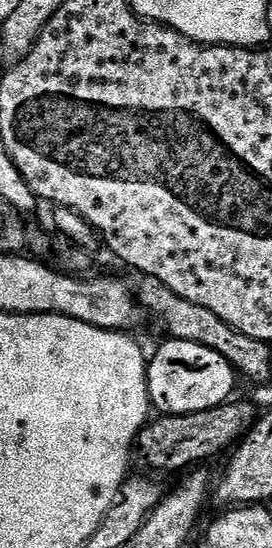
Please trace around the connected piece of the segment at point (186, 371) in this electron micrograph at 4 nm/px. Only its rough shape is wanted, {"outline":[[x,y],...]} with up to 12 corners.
{"outline":[[167,340],[147,363],[163,416],[205,412],[234,395],[225,356]]}

